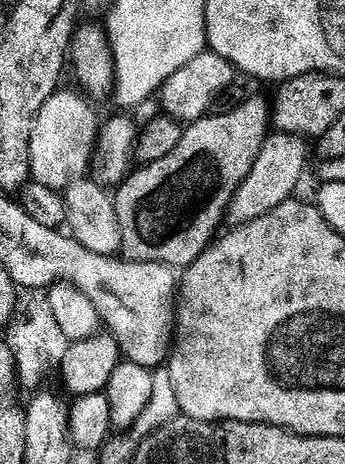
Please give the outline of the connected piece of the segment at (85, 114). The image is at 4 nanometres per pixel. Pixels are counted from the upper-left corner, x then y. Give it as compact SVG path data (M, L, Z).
M64 92L55 93L32 121L31 180L51 187L67 186L73 178L83 178L89 172L98 134L98 120L96 121L95 111L78 94Z

